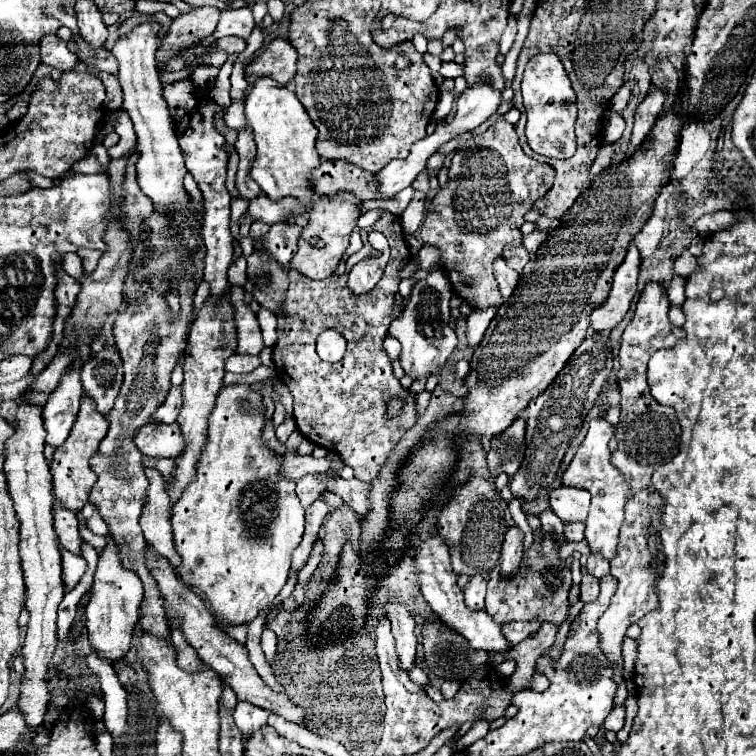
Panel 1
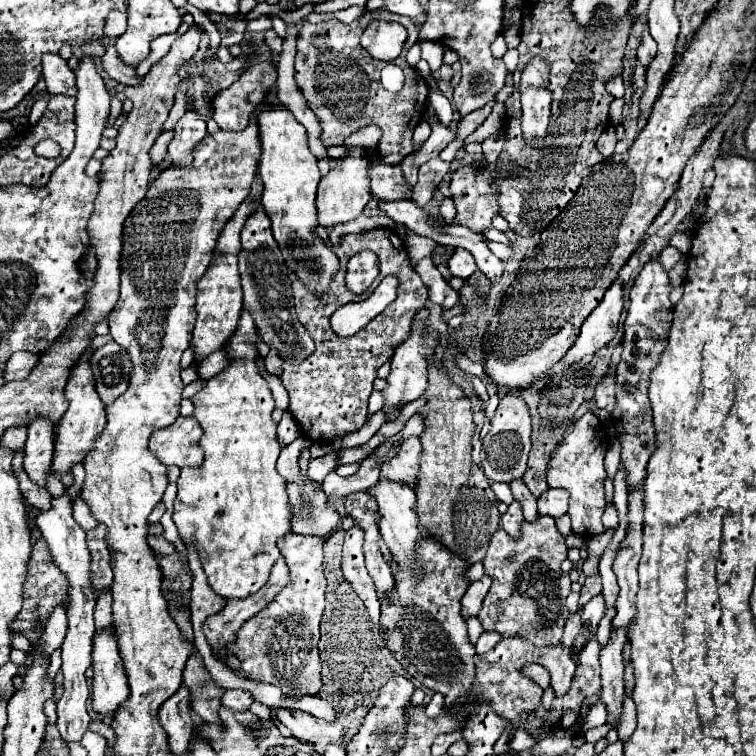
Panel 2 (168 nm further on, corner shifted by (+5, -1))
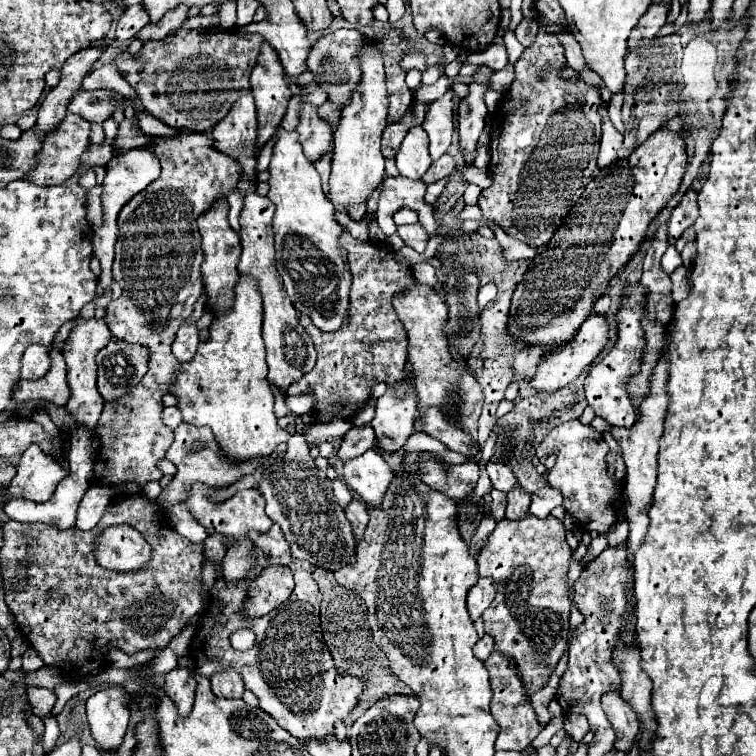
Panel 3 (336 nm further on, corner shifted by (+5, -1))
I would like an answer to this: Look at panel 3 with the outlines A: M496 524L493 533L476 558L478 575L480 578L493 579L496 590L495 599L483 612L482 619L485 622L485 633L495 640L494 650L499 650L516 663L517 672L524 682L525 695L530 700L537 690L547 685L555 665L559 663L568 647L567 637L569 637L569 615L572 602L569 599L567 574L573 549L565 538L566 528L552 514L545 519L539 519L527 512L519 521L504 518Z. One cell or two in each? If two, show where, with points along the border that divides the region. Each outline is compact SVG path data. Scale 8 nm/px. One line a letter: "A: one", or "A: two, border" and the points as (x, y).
A: one

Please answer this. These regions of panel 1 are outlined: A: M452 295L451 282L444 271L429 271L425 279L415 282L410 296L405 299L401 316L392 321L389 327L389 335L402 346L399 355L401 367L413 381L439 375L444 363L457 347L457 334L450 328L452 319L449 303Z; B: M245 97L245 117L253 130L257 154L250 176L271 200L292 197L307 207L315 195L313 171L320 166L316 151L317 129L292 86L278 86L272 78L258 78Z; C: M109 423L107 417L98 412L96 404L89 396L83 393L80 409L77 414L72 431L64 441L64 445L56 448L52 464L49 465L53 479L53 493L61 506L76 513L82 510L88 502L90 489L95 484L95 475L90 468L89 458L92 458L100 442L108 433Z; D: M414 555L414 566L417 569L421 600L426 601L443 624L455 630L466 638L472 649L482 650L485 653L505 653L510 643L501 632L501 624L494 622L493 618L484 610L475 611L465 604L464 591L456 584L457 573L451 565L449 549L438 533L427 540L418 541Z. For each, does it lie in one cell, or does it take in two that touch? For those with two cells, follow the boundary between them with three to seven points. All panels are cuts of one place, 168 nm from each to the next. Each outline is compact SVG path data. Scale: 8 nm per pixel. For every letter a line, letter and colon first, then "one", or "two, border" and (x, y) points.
A: one
B: one
C: one
D: one

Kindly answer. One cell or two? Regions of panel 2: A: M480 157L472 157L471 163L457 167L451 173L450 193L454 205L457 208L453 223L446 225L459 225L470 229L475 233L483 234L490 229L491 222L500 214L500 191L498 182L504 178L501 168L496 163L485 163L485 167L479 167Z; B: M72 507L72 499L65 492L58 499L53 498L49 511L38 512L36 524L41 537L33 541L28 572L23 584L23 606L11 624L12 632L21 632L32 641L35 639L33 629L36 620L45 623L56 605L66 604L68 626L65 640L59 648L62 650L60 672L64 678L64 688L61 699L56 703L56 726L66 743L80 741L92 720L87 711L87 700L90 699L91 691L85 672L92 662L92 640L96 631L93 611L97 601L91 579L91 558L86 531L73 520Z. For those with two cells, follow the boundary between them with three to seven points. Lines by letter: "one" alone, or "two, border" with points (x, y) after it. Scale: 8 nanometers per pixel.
A: one
B: two, border (41, 537), (46, 543), (52, 562), (67, 579), (67, 604)

